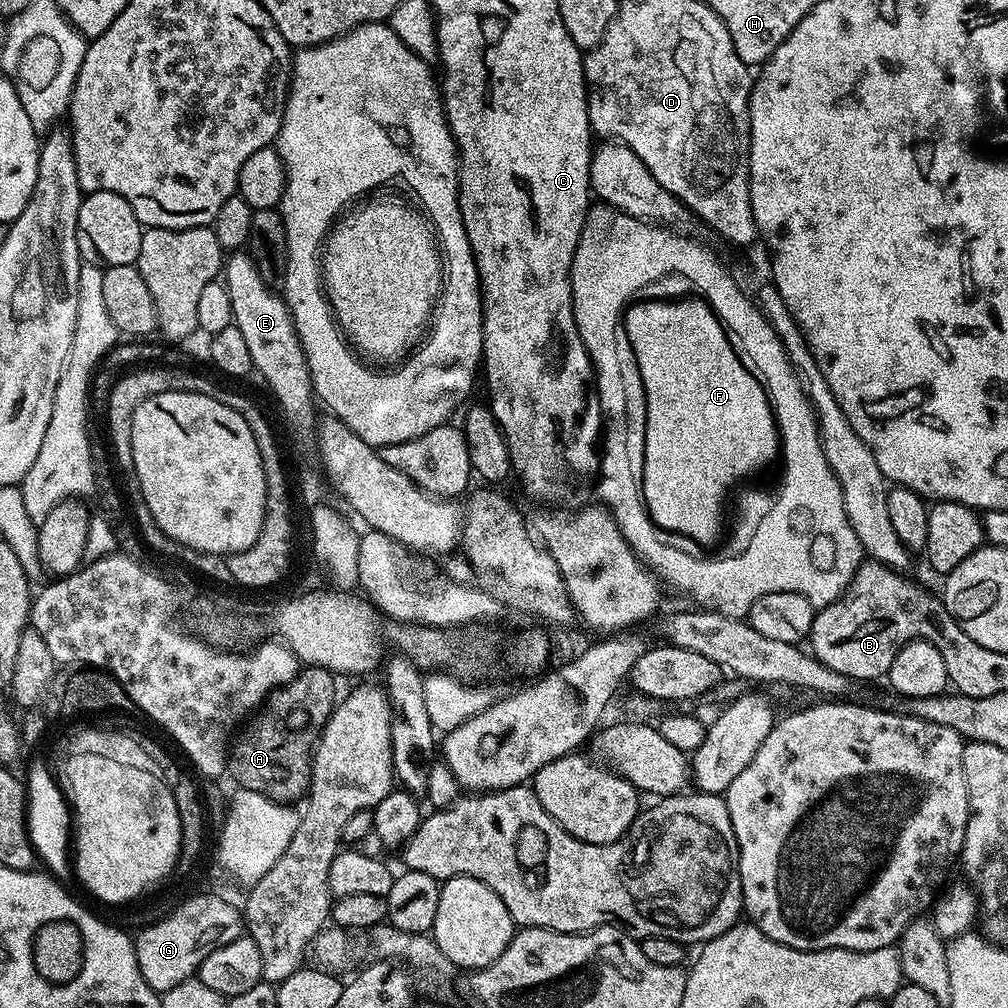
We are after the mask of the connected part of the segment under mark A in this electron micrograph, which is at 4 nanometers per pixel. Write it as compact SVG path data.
M304 666L293 680L274 689L235 737L228 754L227 775L232 775L240 788L254 790L279 804L292 806L295 800L303 801L312 781L314 745L338 703L336 680L325 668Z

